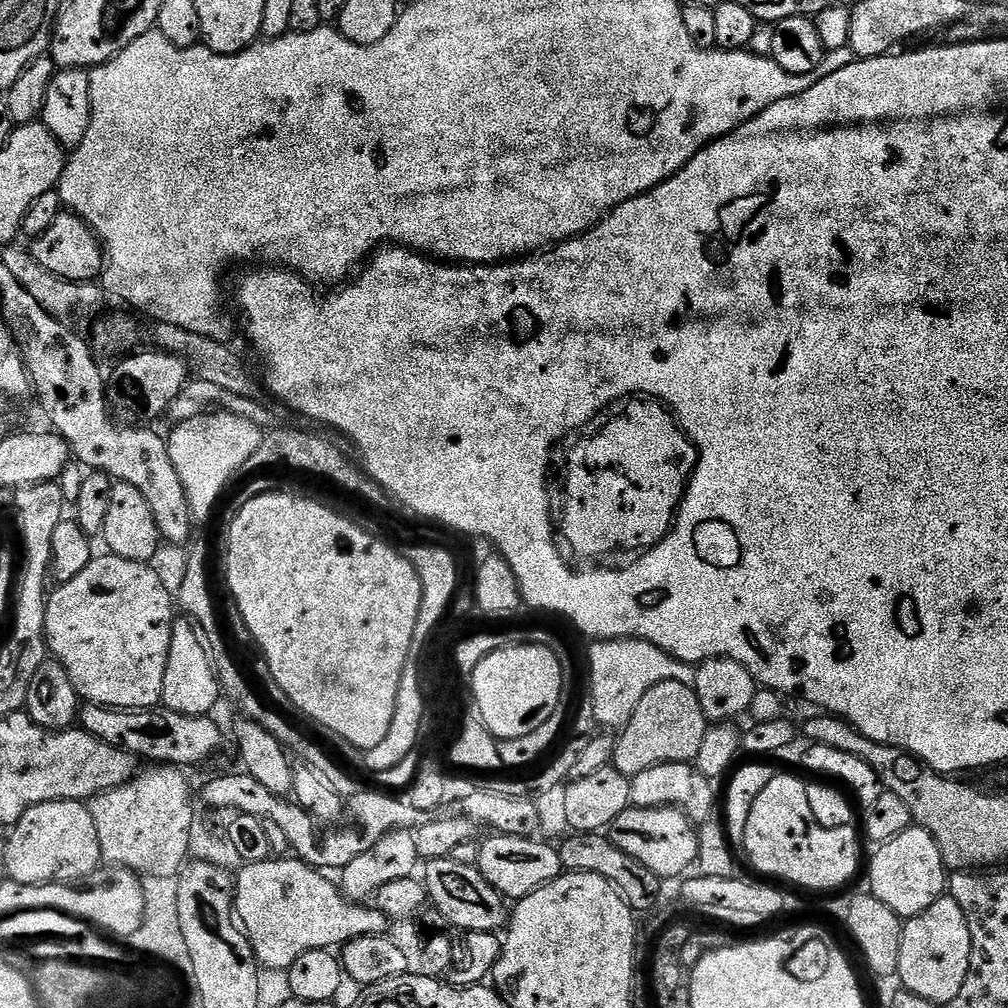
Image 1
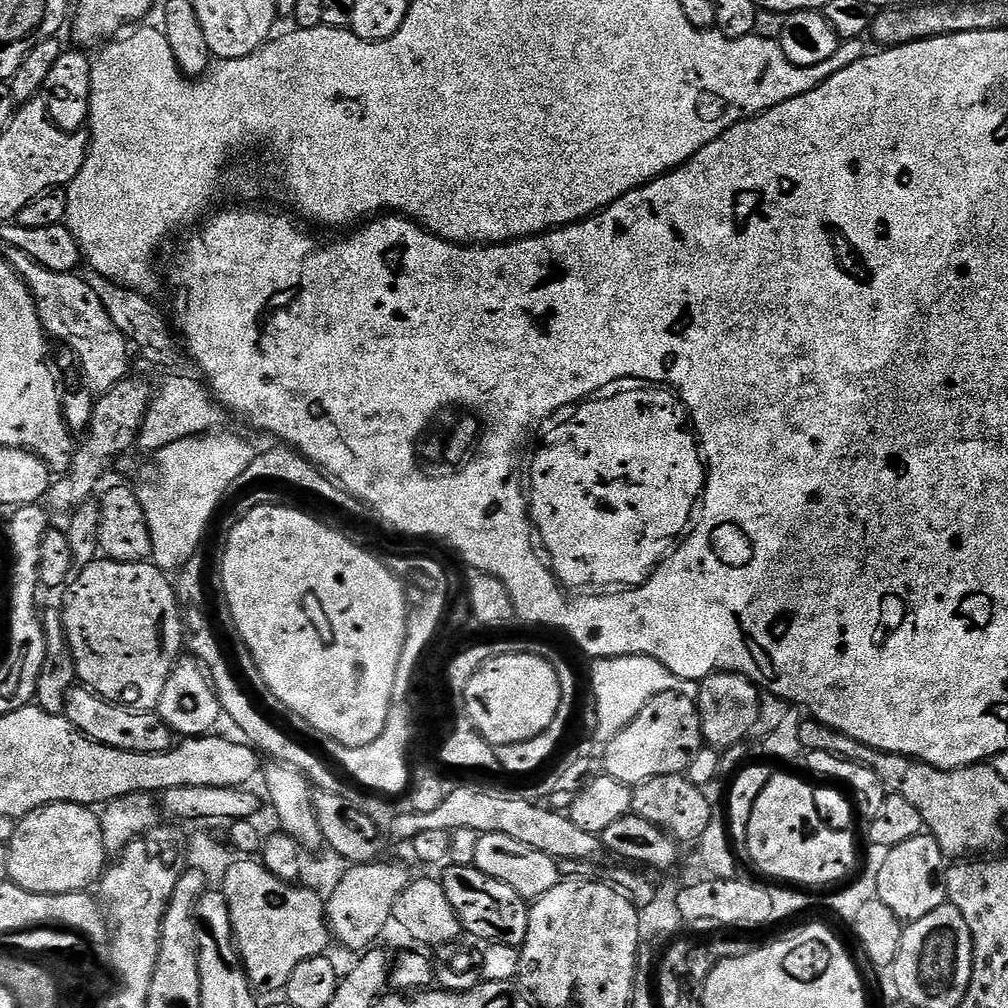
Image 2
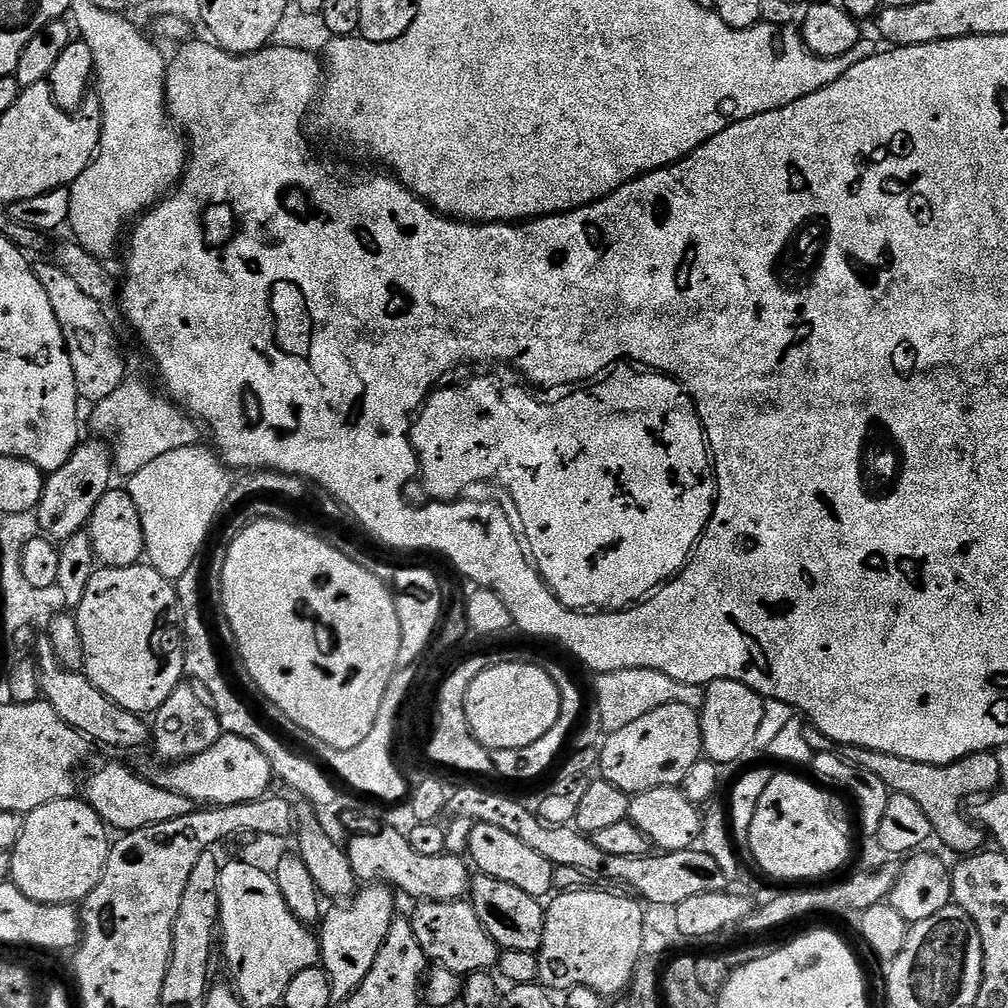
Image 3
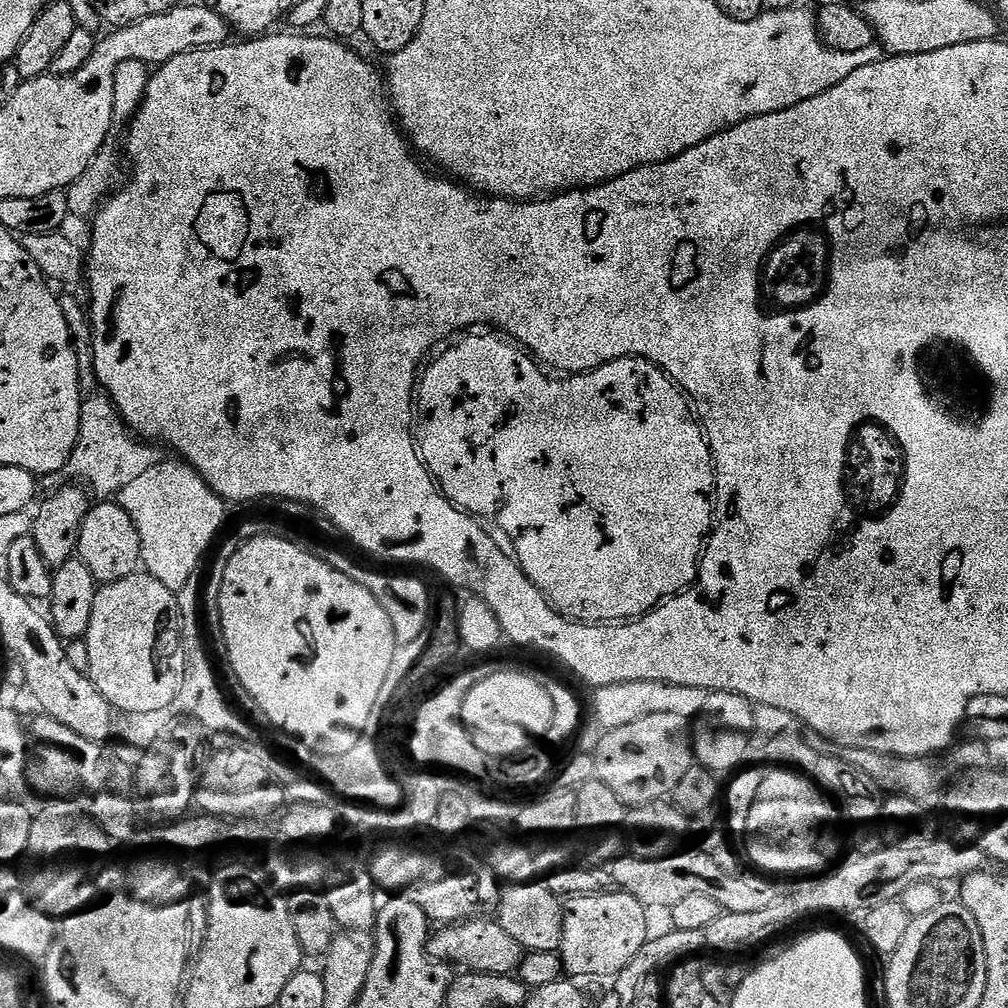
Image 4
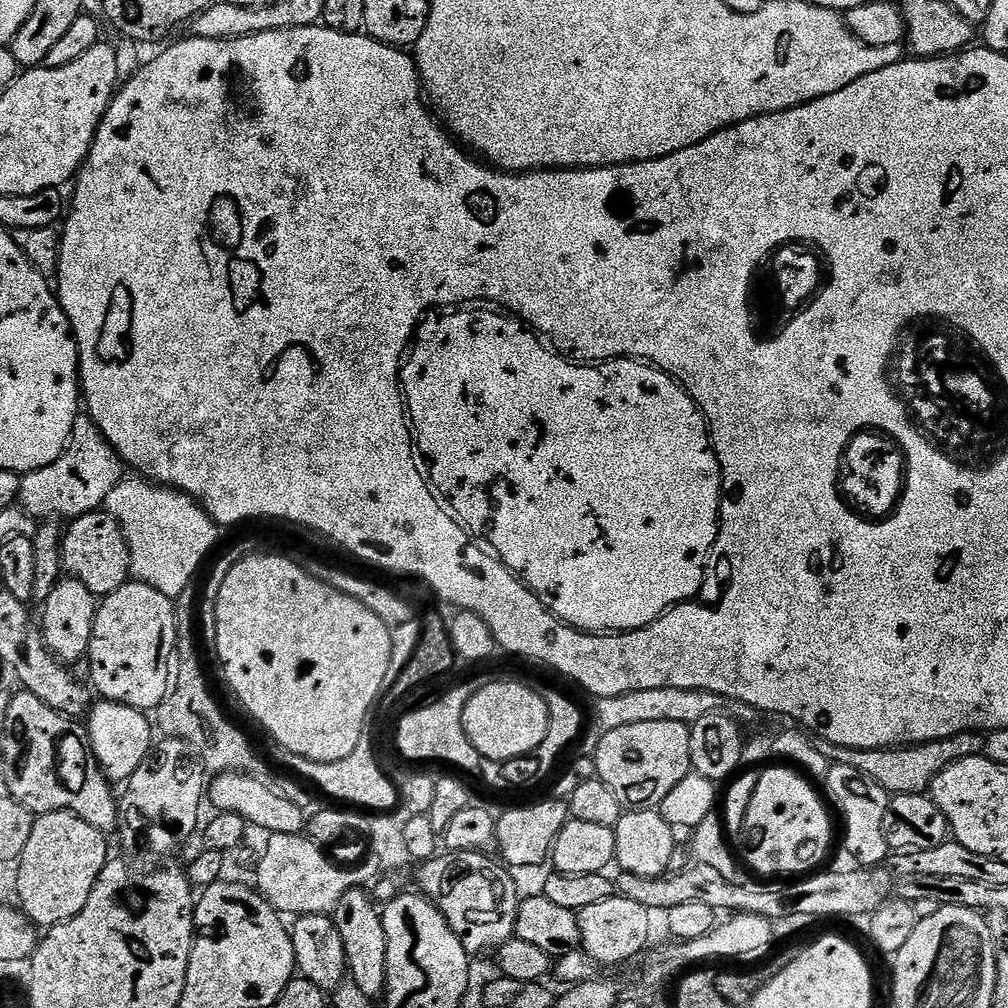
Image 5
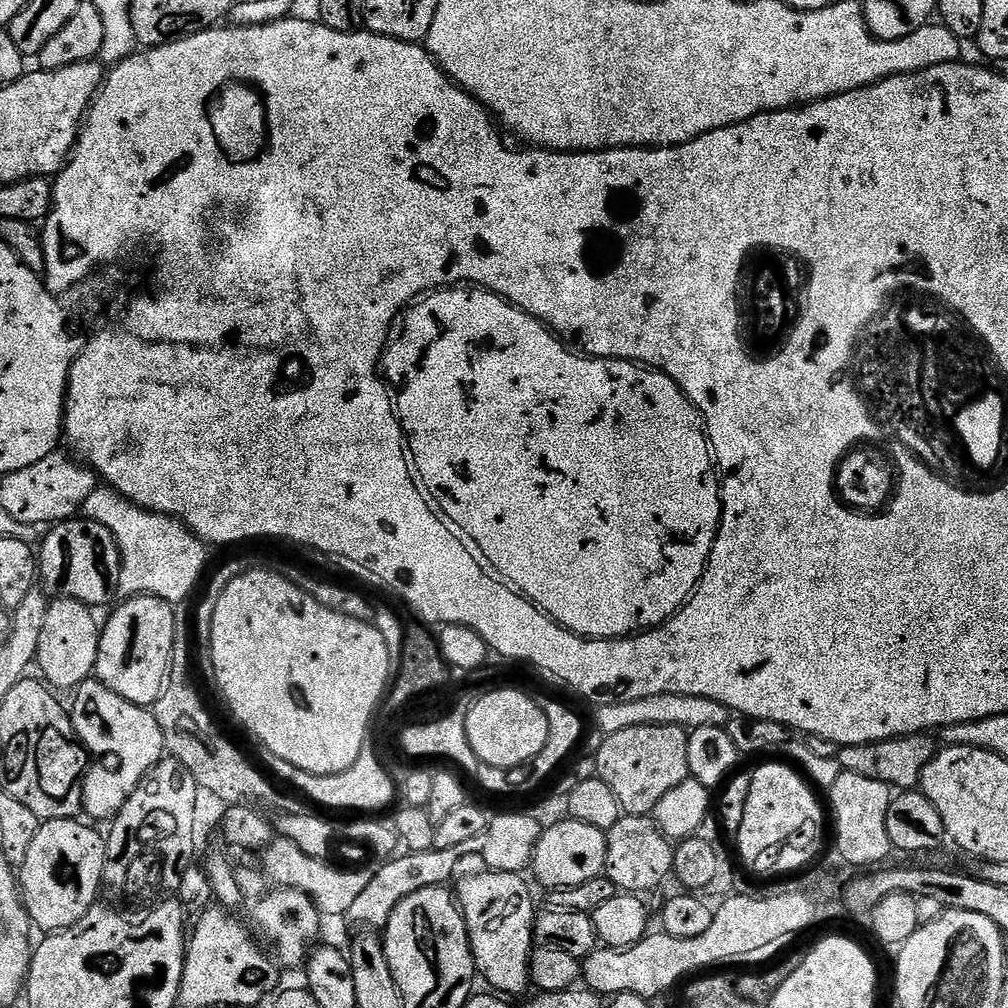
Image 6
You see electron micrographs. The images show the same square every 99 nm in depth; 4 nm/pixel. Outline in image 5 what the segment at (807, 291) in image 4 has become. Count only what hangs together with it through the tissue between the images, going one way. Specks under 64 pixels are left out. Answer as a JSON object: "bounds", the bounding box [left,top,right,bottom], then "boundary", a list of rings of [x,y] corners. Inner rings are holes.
{"bounds":[743,238,831,344],"boundary":[[[782,238],[779,243],[766,246],[748,270],[743,287],[743,313],[753,339],[762,344],[772,342],[774,337],[780,339],[784,336],[780,329],[792,328],[831,285],[830,257],[822,246],[803,238]]]}

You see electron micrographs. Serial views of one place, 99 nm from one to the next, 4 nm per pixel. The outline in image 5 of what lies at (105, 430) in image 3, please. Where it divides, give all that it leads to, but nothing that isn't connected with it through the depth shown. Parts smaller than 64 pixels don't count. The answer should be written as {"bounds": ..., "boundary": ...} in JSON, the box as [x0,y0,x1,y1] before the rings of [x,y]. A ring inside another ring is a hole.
{"bounds":[17,414,126,520],"boundary":[[[81,414],[76,417],[72,436],[59,459],[50,466],[25,473],[21,477],[17,496],[23,511],[36,520],[58,520],[58,517],[73,520],[87,513],[99,511],[109,497],[114,486],[125,477],[126,466],[123,460],[91,416]]]}

